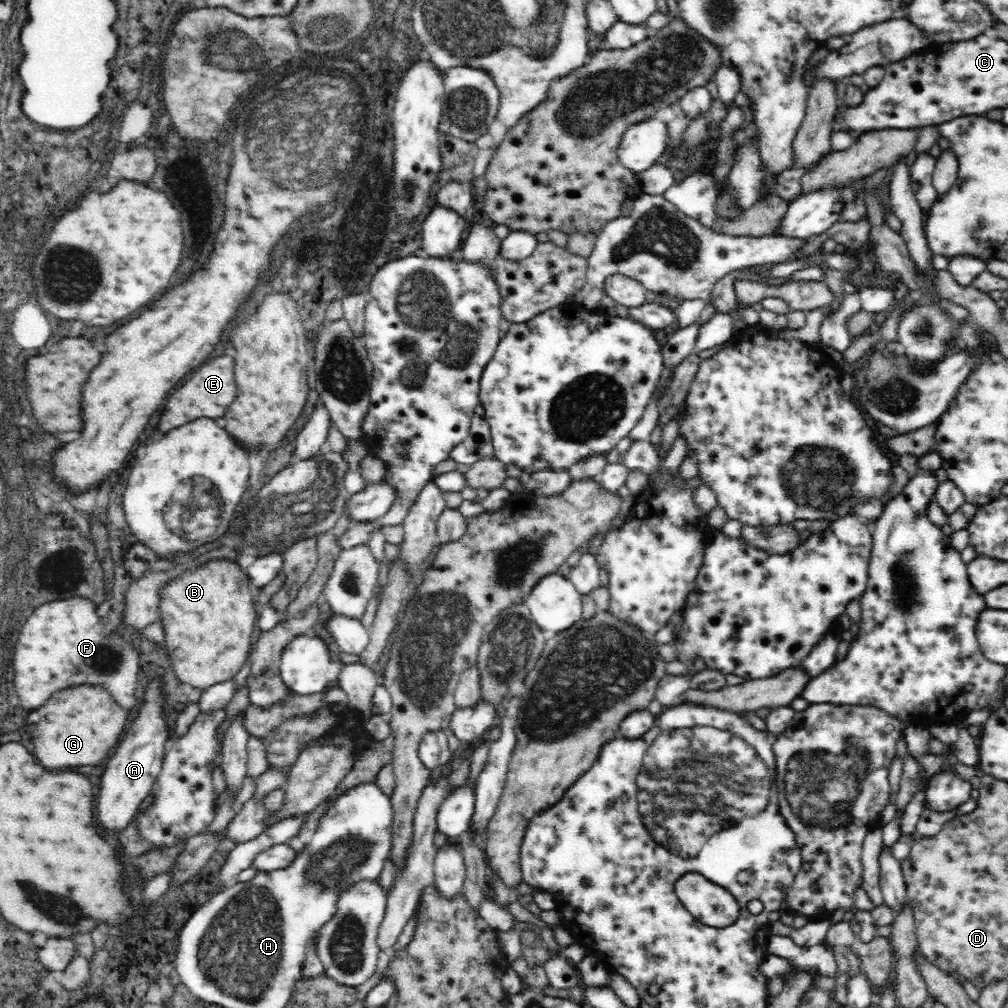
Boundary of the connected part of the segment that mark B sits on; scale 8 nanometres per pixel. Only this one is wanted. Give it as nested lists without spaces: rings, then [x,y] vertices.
[[[210,559],[190,571],[184,571],[176,576],[176,580],[166,584],[168,586],[159,588],[159,618],[164,630],[163,644],[167,645],[167,654],[172,658],[179,681],[201,691],[221,682],[232,681],[249,658],[254,621],[258,615],[248,587],[247,573],[237,563],[227,559]]]

